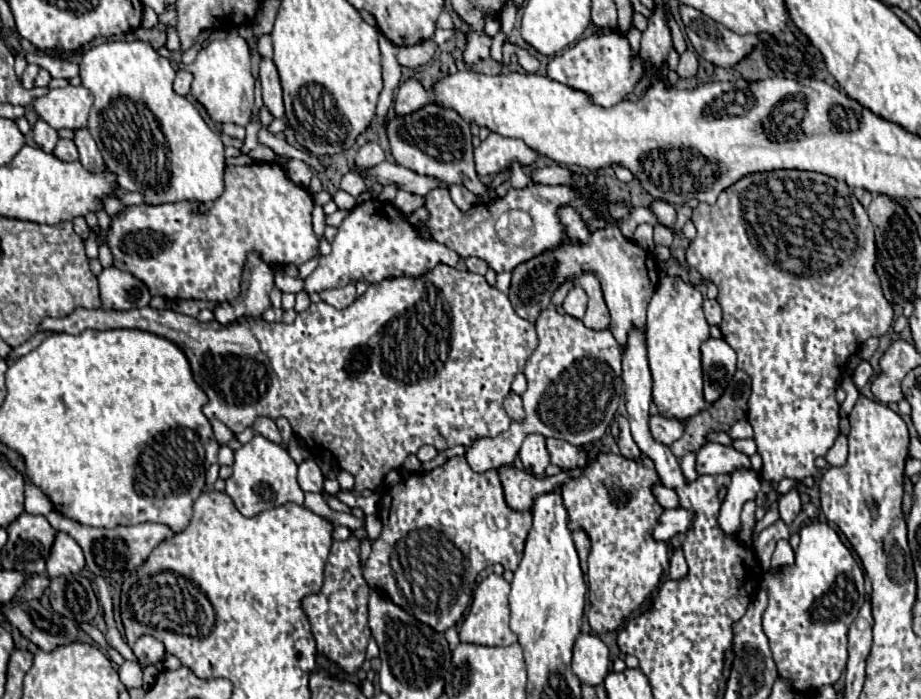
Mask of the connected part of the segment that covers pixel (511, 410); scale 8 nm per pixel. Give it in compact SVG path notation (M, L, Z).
M511 393L507 399L505 399L505 409L507 409L507 415L513 419L513 421L523 421L525 419L525 411L523 411L523 403L521 403L521 397Z

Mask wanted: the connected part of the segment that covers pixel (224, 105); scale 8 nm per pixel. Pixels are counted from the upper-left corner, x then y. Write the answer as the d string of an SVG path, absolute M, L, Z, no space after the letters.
M229 31L227 39L213 41L201 49L197 59L185 67L193 75L191 97L199 101L215 123L237 123L247 127L255 107L255 79L251 75L251 55L245 39L237 31Z

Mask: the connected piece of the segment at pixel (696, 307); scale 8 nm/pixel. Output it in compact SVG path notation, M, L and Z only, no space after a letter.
M661 277L649 307L647 307L647 323L645 323L645 343L647 343L647 355L649 355L649 369L653 377L653 403L661 417L665 419L677 419L685 423L689 417L697 415L701 409L707 407L703 399L703 379L701 379L701 343L709 339L709 323L705 321L703 309L703 295L691 285L685 283L679 277Z

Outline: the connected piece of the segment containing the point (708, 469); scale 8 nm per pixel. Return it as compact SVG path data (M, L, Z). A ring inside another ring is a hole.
M707 441L697 451L697 473L699 475L719 475L719 473L731 475L737 469L751 471L751 461L745 453L741 453L733 447L725 447L725 445Z

